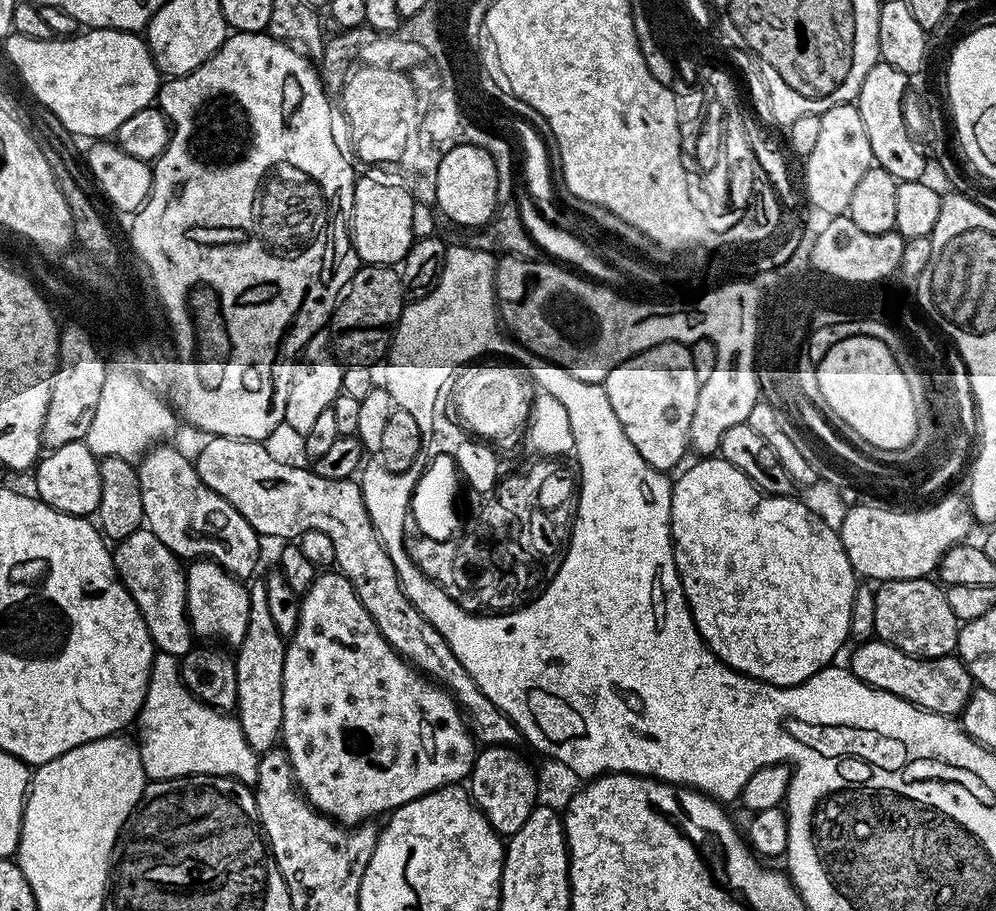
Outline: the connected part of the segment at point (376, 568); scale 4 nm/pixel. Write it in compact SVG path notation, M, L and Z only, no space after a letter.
M214 436L205 439L205 444L201 446L200 453L194 456L196 473L214 494L222 494L246 522L260 535L278 535L286 542L295 541L303 532L310 530L322 530L322 534L330 537L330 542L334 542L334 554L338 571L354 586L354 594L358 594L358 602L366 606L366 614L374 618L374 626L390 642L390 646L400 655L403 660L407 660L417 672L423 674L427 679L445 687L456 699L456 707L460 709L467 725L468 731L481 745L491 746L493 744L503 744L505 746L516 746L521 743L522 737L512 719L502 710L498 710L495 699L486 694L470 678L468 671L458 662L454 654L452 644L435 628L433 621L420 613L410 602L410 598L404 593L404 587L400 581L398 570L390 558L390 554L380 541L380 535L376 532L376 527L372 524L370 514L366 510L364 495L359 483L355 479L335 480L334 478L322 478L311 467L299 468L296 464L287 464L284 460L279 460L267 447L267 443L258 440L243 440L233 436Z

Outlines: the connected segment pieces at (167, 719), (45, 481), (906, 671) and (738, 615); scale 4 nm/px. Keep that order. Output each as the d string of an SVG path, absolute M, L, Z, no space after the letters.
M161 651L153 655L139 724L138 747L149 781L173 780L179 776L229 776L242 784L255 785L260 756L246 742L239 720L227 711L203 704L181 682L177 657Z
M71 440L41 455L35 472L35 495L49 509L65 512L63 515L68 518L88 518L97 511L102 491L100 460L88 449L84 440Z
M879 638L865 640L855 647L850 671L871 688L886 690L928 712L937 712L938 715L949 718L959 717L969 700L973 699L973 678L964 661L955 655L923 660L921 656L906 654Z
M700 458L693 468L688 468L680 477L675 477L672 485L672 557L676 563L676 573L680 576L680 585L692 611L692 617L700 636L723 664L736 672L743 672L765 684L776 684L779 688L788 688L809 680L815 672L829 667L840 652L840 647L850 636L850 610L854 594L858 587L856 571L852 569L846 550L840 541L837 529L826 526L818 515L807 508L803 499L792 496L770 496L761 492L756 484L742 470L721 458Z

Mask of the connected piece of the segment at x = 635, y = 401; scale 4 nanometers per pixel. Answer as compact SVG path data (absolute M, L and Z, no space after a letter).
M659 344L624 360L604 379L603 385L626 430L626 438L634 442L634 450L642 454L644 463L659 472L671 473L671 468L689 451L688 435L694 406L698 406L700 380L692 361L692 349L687 344Z

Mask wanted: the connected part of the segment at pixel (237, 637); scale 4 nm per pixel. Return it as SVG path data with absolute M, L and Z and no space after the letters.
M193 560L184 573L186 582L186 602L188 622L192 626L193 637L204 642L221 640L224 644L239 646L246 638L246 626L250 622L250 588L241 577L232 576L222 566L212 560Z

